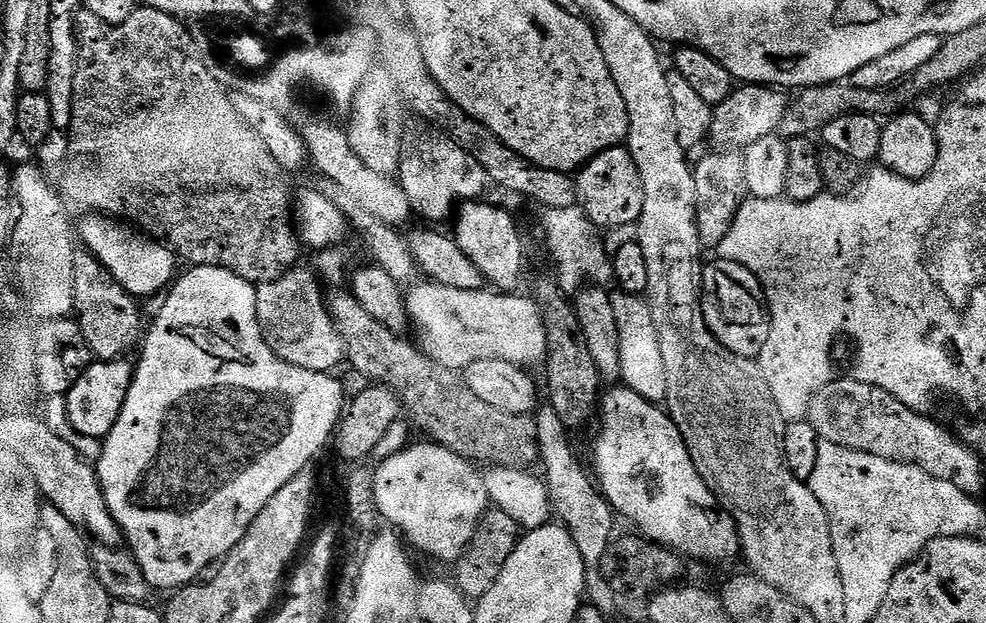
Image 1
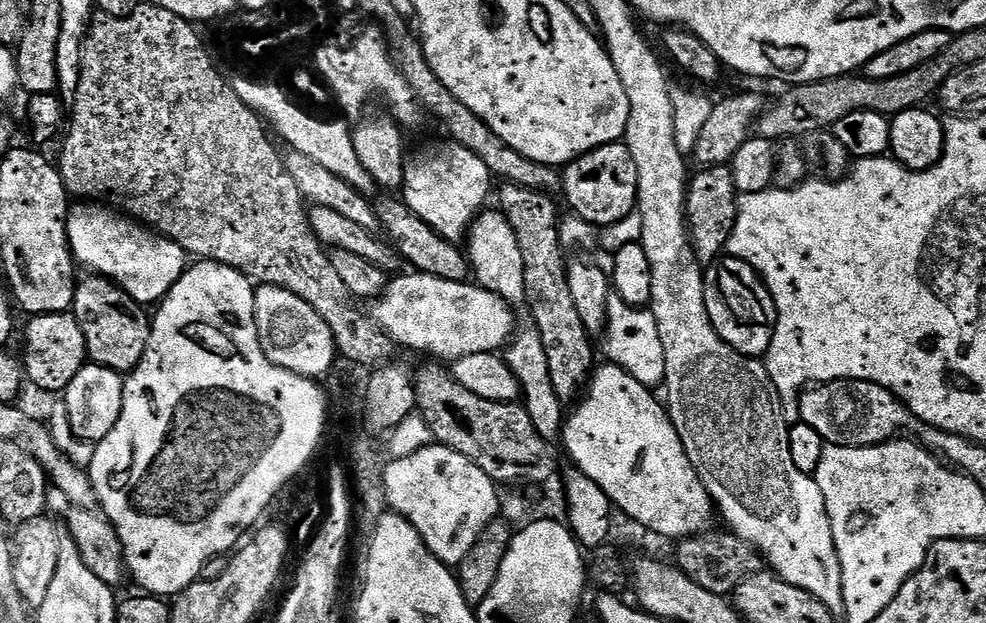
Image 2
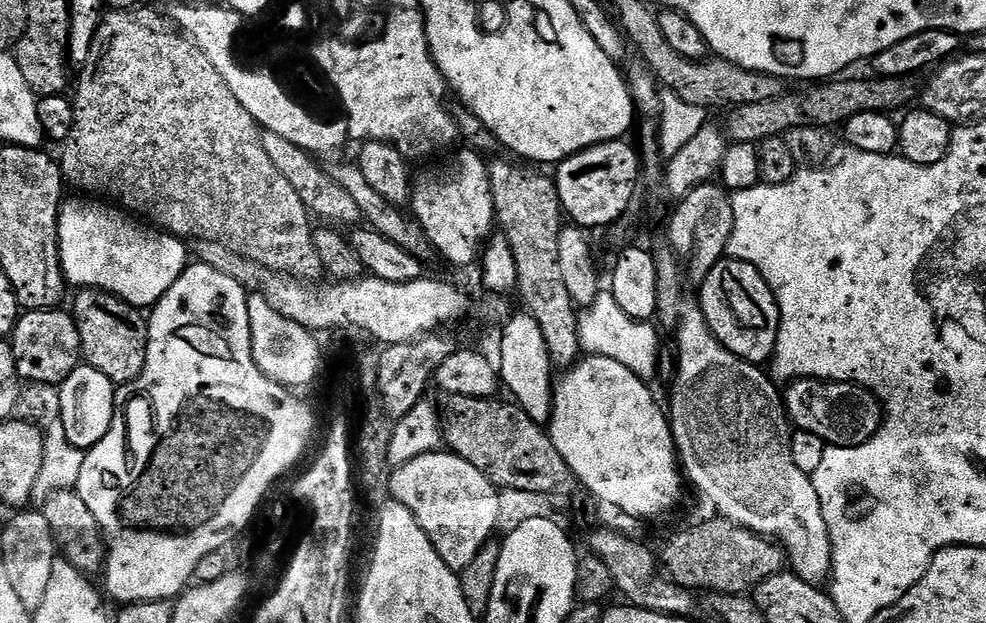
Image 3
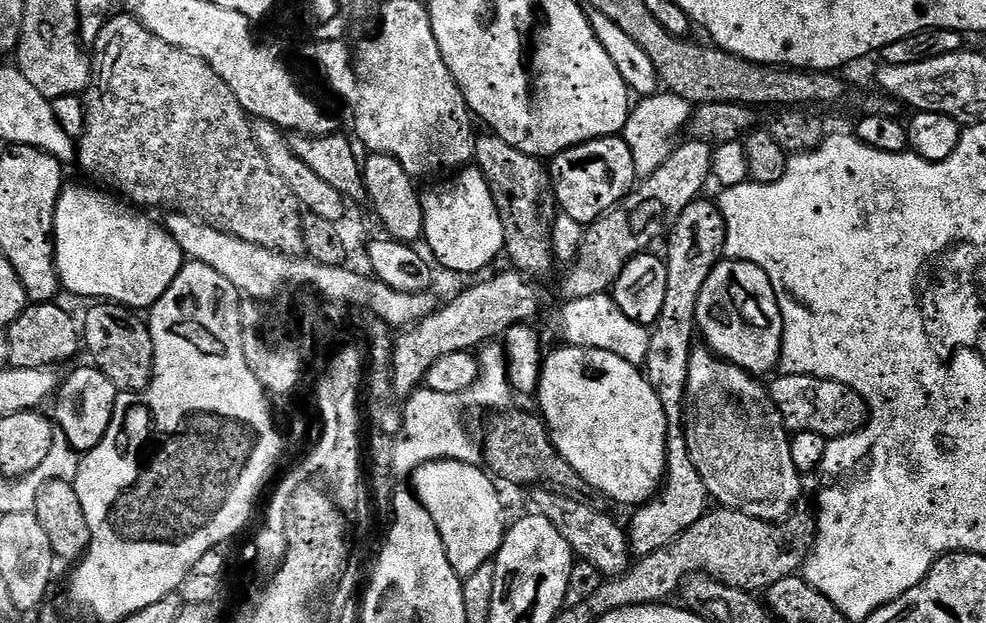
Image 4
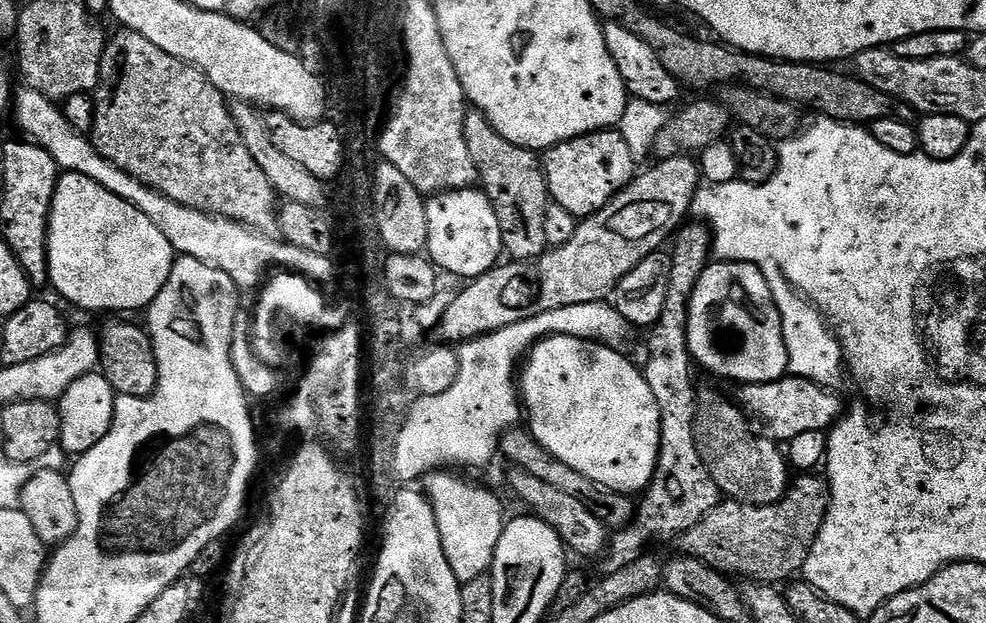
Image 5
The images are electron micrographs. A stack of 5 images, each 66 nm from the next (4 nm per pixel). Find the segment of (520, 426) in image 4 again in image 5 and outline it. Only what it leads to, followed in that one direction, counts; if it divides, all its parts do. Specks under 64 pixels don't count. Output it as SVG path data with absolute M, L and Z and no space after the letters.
M517 426L505 432L500 442L499 455L505 456L510 462L509 465L523 468L526 474L534 474L534 478L542 478L542 482L550 482L550 486L570 494L570 498L578 498L578 502L582 502L582 506L586 506L586 510L590 510L590 514L594 514L594 518L598 518L598 522L602 522L609 530L627 528L634 519L634 500L631 495L610 490L610 486L596 484L590 478L586 478L586 474L578 474L578 470L566 466L566 462L551 456L533 438L532 433L523 427Z

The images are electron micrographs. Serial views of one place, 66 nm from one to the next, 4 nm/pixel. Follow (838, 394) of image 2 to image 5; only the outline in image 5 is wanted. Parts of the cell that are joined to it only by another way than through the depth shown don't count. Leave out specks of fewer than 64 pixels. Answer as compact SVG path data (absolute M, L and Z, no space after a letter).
M785 374L774 382L745 384L739 392L743 411L753 412L764 423L763 431L777 442L787 442L807 432L827 433L842 415L842 400L837 393L801 376Z

